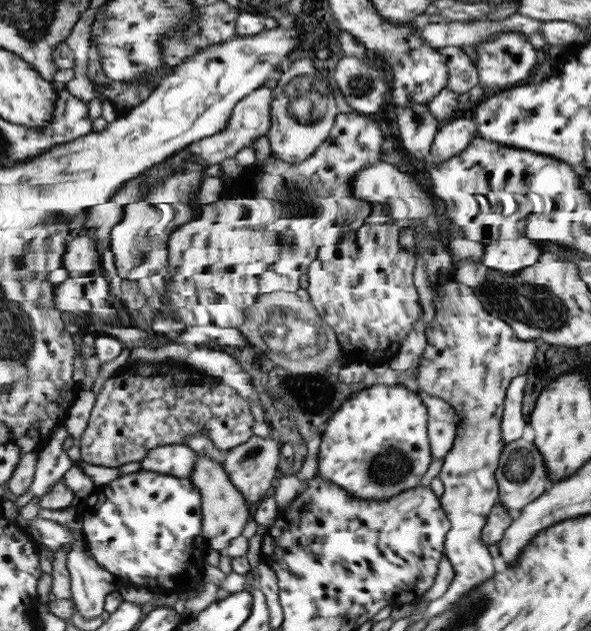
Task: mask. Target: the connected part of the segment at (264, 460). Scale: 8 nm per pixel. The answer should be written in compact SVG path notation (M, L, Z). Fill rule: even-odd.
M253 436L245 444L236 446L226 453L225 470L230 479L244 492L248 505L254 508L269 492L273 491L275 480L279 476L282 462L282 447L277 439L270 436Z

